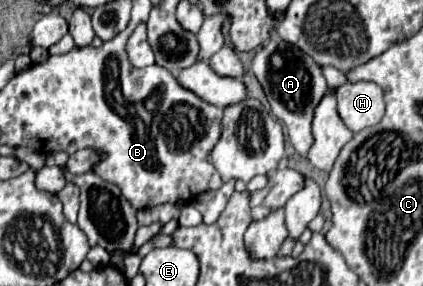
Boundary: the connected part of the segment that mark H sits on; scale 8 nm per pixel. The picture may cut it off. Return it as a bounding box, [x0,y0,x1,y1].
[335,82,385,132]

